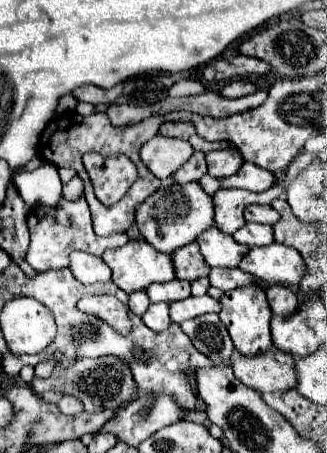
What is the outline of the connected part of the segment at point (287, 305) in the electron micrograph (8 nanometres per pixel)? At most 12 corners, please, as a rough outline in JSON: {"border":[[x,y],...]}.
{"border":[[270,285],[266,295],[274,315],[298,309],[298,295],[284,285]]}

